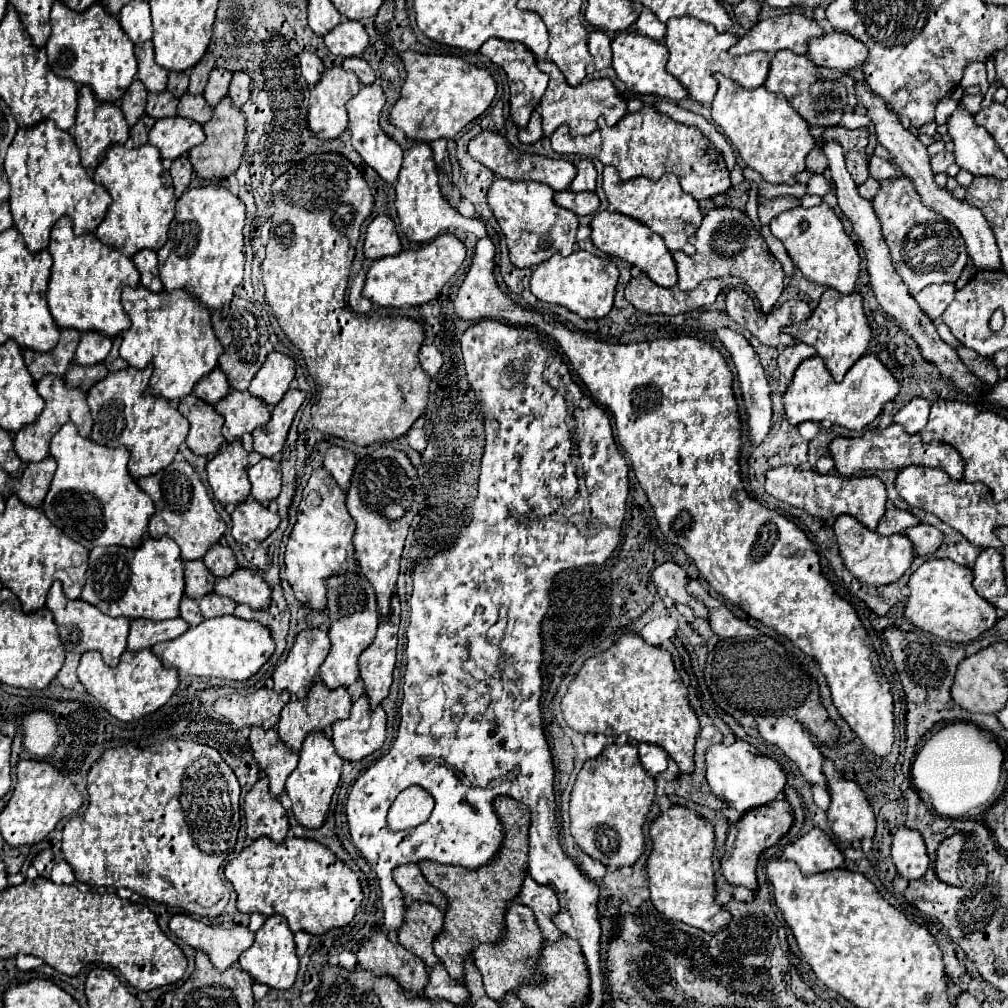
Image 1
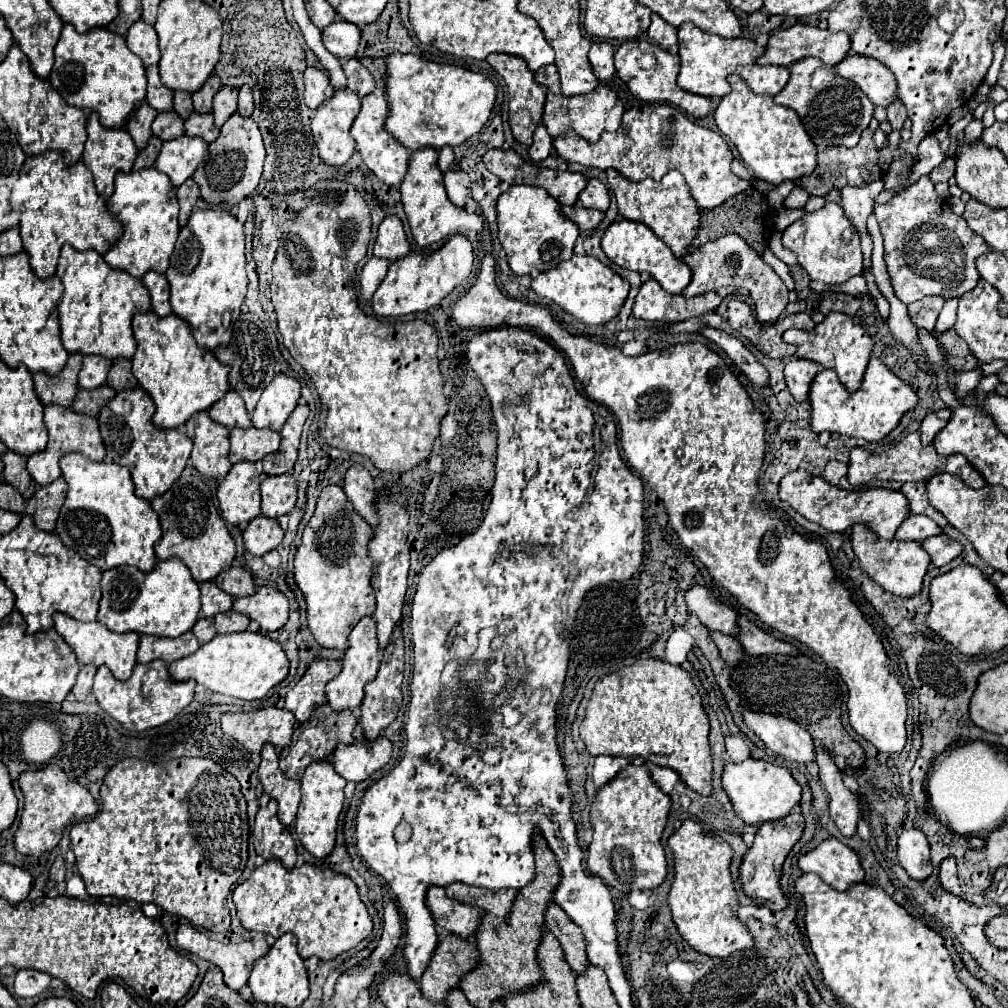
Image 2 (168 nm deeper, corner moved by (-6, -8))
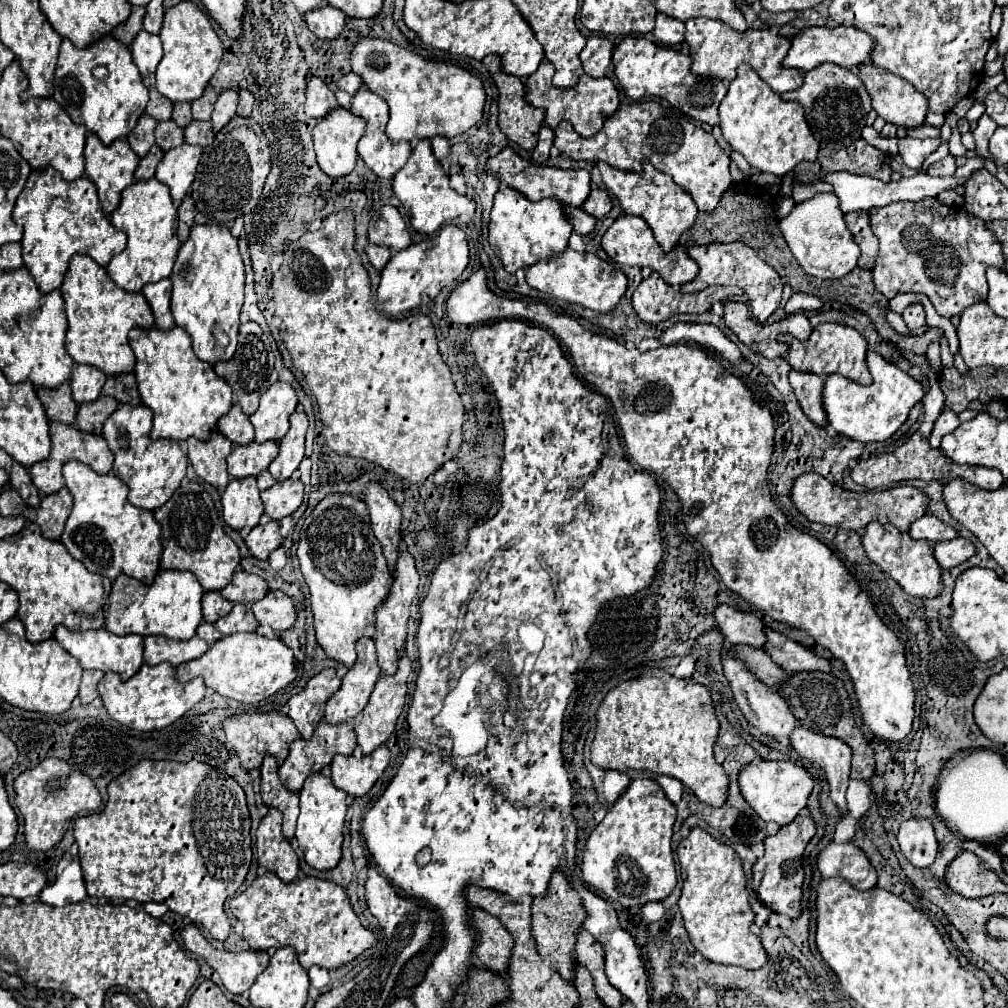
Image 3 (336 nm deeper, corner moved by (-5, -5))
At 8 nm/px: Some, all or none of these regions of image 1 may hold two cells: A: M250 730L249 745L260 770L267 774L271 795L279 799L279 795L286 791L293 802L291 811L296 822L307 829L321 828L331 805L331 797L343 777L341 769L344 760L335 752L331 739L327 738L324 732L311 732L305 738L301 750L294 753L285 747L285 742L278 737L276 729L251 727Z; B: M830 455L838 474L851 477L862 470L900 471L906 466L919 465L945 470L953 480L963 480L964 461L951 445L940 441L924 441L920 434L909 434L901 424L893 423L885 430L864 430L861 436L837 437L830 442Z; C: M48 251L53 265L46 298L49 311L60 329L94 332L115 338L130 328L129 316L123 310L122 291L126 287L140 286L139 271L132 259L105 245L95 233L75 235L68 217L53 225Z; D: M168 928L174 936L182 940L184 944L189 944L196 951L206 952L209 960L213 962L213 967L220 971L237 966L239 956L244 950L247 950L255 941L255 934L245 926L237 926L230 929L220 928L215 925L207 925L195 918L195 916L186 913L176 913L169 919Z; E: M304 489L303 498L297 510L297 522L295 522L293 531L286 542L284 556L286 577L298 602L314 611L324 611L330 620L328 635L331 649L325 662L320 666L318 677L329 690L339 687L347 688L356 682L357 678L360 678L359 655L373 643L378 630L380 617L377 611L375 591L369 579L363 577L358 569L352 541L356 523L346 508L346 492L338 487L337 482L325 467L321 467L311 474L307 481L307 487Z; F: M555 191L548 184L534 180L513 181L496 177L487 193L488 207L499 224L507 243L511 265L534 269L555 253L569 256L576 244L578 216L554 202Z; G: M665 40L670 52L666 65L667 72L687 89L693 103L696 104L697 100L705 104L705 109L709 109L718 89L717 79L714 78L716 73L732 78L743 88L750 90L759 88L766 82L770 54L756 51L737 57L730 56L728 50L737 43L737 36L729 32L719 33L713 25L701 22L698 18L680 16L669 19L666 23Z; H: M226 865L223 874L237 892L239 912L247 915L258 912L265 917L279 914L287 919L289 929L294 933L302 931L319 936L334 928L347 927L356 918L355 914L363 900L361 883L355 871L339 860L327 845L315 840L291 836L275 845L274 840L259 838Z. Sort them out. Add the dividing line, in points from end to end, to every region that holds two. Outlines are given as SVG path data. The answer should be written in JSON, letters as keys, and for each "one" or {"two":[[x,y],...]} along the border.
{"A":{"two":[[298,753],[298,762],[286,777],[285,790]]},"B":"one","C":"one","D":"one","E":{"two":[[358,570],[340,572],[332,575],[326,581],[327,600],[325,611]]},"F":"one","G":"one","H":"one"}

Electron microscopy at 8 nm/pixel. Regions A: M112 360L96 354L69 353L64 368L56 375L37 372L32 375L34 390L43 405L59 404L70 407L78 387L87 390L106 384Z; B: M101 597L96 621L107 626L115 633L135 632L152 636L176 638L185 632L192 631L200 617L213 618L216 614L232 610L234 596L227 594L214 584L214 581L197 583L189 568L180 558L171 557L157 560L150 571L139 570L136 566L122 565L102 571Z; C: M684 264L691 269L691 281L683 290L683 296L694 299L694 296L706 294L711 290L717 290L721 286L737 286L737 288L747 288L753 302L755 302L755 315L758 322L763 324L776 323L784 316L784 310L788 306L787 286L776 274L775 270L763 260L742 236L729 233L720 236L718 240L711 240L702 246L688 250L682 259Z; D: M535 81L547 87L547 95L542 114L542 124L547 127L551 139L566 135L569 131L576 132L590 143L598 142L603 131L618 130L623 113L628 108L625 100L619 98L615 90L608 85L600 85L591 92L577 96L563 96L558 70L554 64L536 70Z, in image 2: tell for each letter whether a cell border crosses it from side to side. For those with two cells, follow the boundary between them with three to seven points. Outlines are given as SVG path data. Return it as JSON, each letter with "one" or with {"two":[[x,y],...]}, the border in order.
{"A":{"two":[[84,355],[77,375],[78,386]]},"B":{"two":[[199,583],[199,600],[200,616]]},"C":"one","D":"one"}

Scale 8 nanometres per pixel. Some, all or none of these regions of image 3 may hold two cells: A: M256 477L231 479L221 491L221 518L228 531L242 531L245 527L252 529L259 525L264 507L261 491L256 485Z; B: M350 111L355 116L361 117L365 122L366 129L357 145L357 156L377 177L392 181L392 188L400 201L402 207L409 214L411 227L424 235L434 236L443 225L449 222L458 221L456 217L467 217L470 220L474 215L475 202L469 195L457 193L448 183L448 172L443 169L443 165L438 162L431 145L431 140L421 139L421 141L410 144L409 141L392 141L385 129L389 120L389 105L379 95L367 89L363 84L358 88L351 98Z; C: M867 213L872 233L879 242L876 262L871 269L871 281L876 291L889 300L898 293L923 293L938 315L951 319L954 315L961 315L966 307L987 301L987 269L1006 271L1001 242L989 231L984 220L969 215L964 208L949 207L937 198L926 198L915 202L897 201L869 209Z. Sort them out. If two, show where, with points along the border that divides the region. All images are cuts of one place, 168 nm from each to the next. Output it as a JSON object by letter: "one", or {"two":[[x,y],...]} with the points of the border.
{"A":"one","B":{"two":[[412,144],[409,156],[391,179]]},"C":"one"}

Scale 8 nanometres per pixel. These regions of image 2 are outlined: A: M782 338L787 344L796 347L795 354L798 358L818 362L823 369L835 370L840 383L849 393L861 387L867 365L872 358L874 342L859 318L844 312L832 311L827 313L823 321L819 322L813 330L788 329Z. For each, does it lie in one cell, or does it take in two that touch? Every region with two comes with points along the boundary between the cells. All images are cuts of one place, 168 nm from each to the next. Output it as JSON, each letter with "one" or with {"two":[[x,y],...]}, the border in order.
{"A":"one"}

